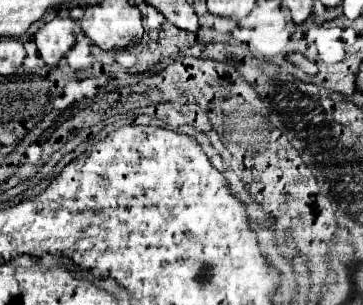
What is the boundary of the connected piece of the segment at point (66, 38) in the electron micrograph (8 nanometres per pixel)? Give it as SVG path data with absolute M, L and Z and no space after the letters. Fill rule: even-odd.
M56 16L54 20L46 22L34 34L38 54L48 66L56 66L60 58L66 56L70 46L76 42L76 22L70 18Z

